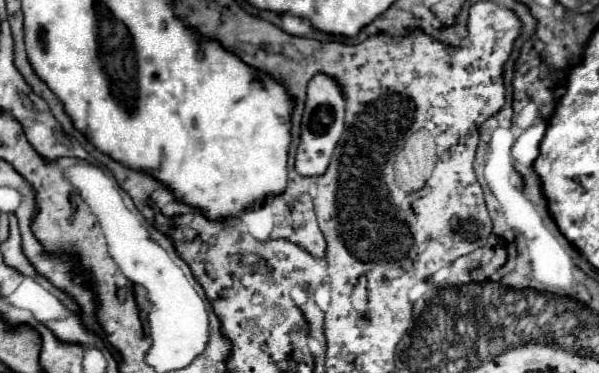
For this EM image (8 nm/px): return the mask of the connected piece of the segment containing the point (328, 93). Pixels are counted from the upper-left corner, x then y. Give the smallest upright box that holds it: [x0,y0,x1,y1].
[296,73,346,175]

